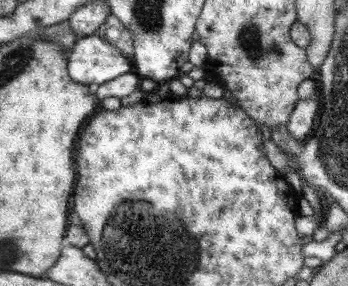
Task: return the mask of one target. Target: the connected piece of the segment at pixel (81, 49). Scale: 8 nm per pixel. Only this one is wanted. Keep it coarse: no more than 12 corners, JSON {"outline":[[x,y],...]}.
{"outline":[[96,33],[67,51],[73,81],[94,88],[131,71]]}

